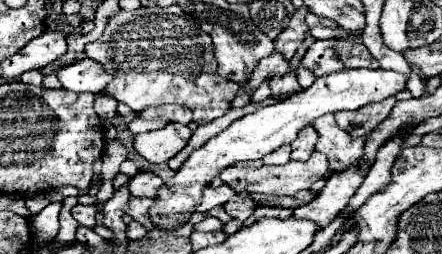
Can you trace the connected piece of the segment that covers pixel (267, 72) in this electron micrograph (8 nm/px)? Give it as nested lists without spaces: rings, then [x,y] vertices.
[[[272,52],[270,56],[262,58],[262,60],[256,64],[254,72],[250,74],[250,80],[248,80],[246,84],[240,84],[238,94],[252,92],[252,90],[256,90],[266,78],[272,78],[272,76],[278,76],[278,74],[288,74],[288,72],[290,72],[290,64],[284,60],[284,56],[278,54],[278,52]]]

